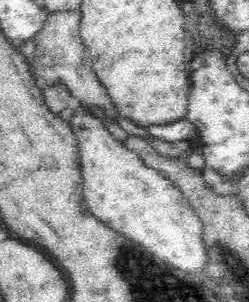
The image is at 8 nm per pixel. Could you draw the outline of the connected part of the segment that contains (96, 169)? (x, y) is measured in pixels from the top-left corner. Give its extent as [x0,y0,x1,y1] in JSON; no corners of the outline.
[70,105,209,278]

